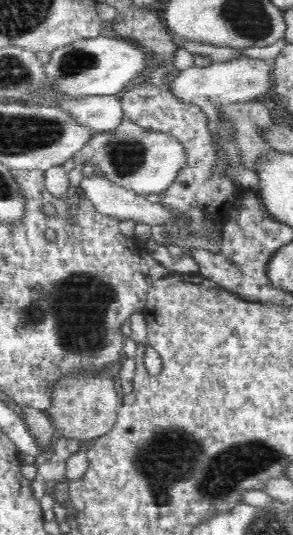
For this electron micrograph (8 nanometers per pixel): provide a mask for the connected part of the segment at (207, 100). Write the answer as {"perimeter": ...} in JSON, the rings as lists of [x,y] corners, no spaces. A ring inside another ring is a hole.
{"perimeter":[[[242,56],[229,61],[213,61],[204,68],[192,66],[181,70],[176,76],[171,93],[182,102],[198,105],[205,114],[210,133],[214,138],[218,138],[218,107],[230,103],[257,101],[266,96],[272,88],[269,63],[270,61],[263,59]]]}

